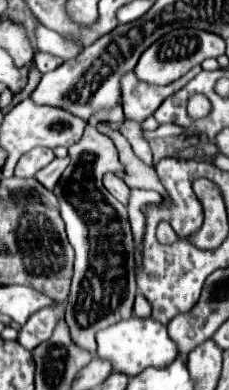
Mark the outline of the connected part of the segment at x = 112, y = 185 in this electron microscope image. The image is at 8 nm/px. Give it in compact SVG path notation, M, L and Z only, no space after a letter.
M106 173L106 175L104 175L104 187L106 187L118 201L122 201L124 205L128 203L130 189L128 189L128 185L126 185L118 175L114 175L114 173Z

